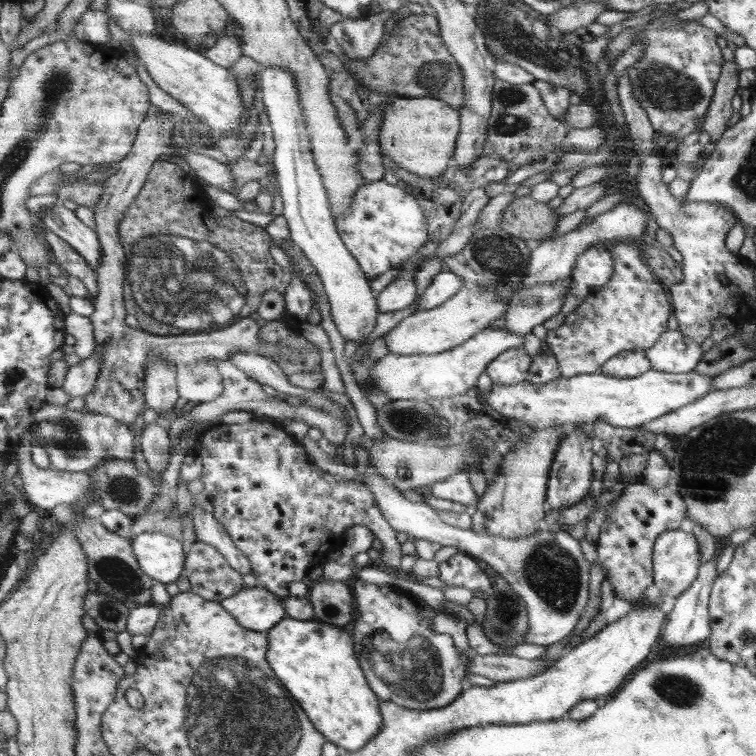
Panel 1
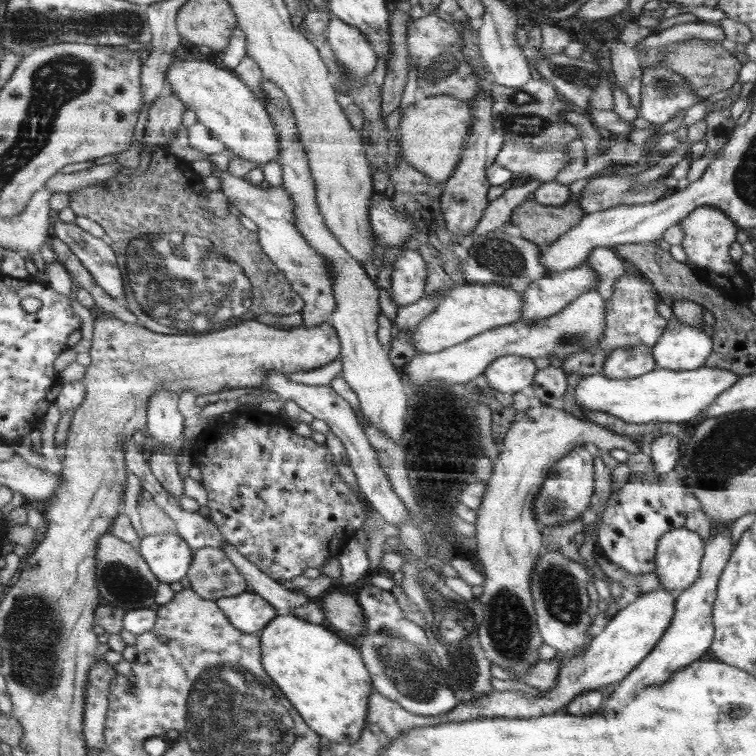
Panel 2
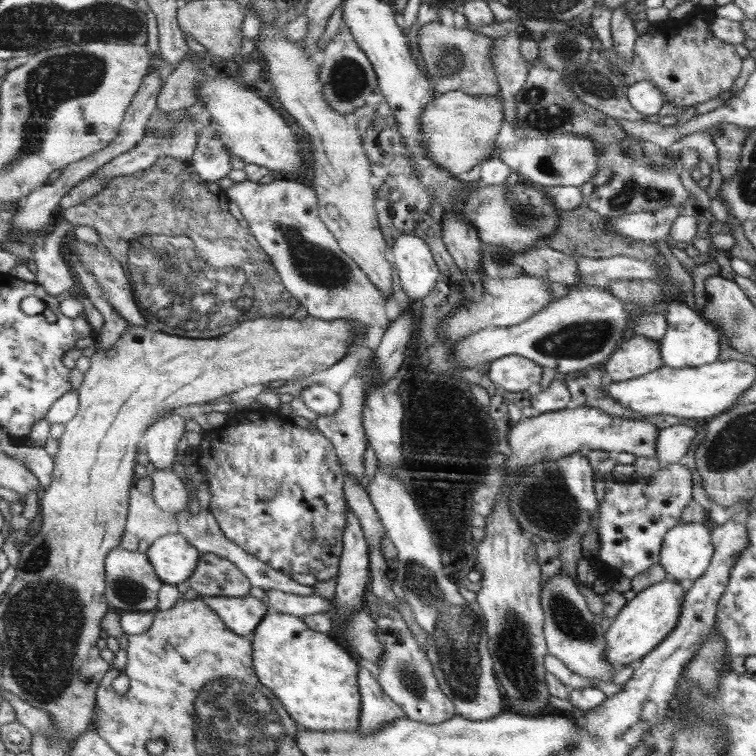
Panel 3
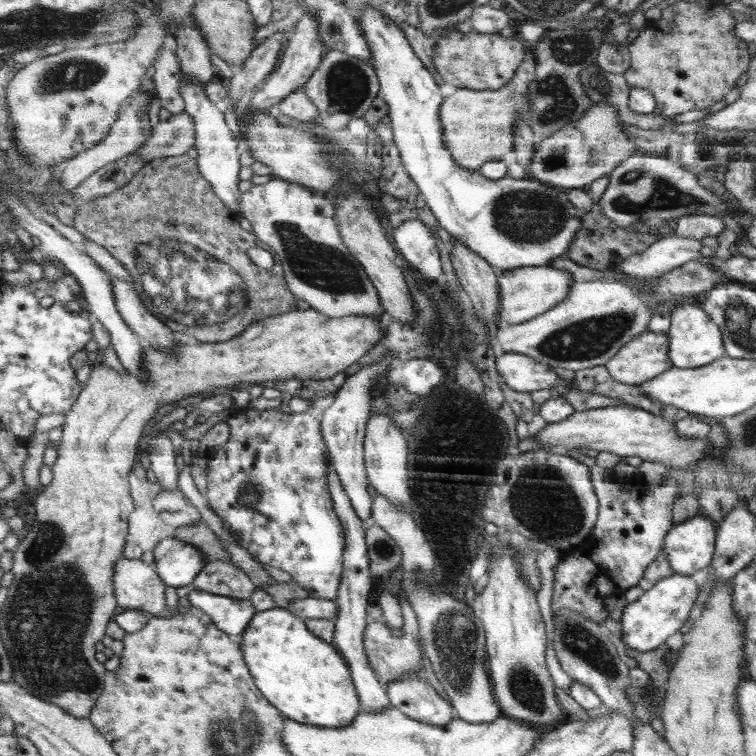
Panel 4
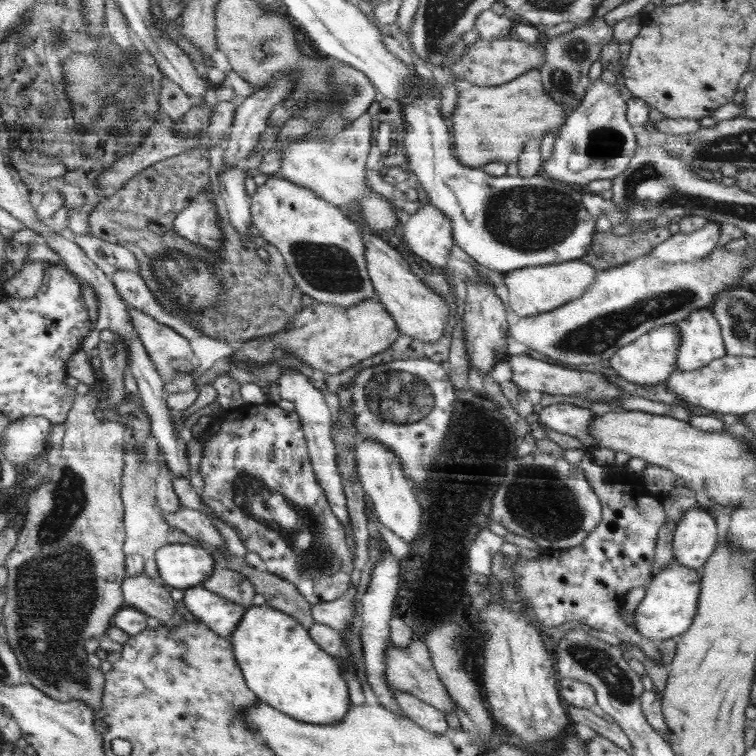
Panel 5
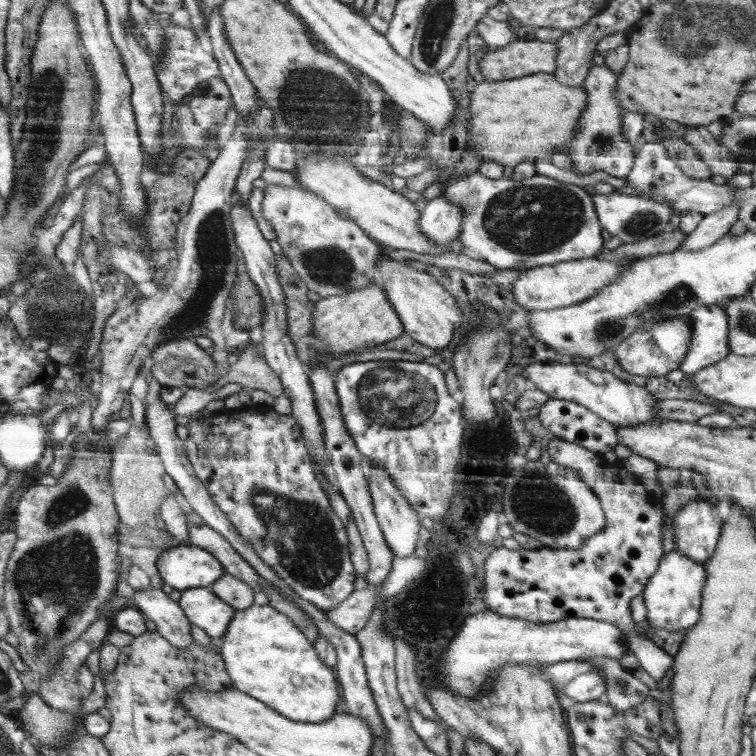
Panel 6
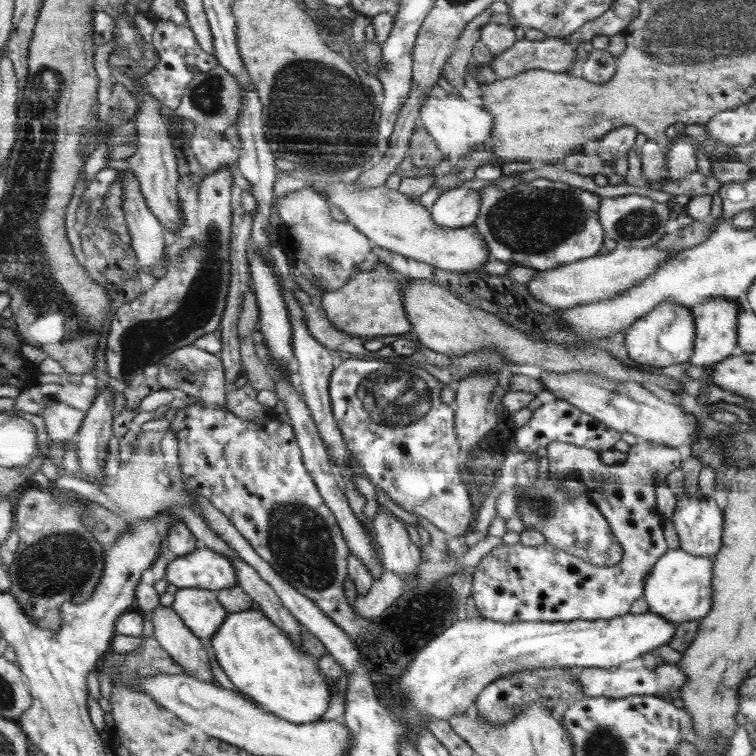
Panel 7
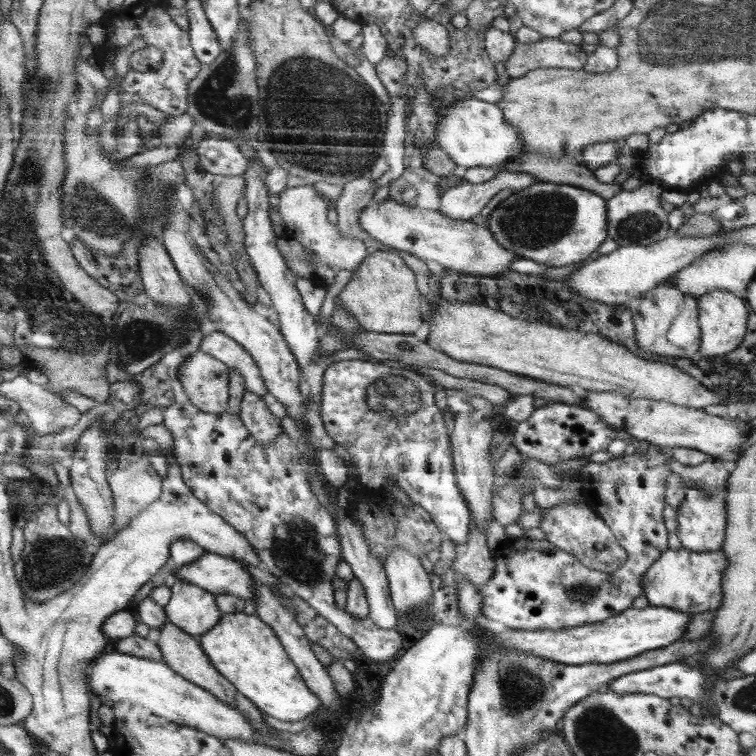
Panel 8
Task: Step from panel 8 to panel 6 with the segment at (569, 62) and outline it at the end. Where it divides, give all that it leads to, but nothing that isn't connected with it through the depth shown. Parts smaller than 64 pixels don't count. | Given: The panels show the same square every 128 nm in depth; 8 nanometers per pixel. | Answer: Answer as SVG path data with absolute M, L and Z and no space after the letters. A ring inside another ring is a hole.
M517 38L514 42L500 48L489 48L486 54L478 59L479 69L486 81L507 81L526 77L530 74L552 73L557 70L558 44L540 40L524 40Z

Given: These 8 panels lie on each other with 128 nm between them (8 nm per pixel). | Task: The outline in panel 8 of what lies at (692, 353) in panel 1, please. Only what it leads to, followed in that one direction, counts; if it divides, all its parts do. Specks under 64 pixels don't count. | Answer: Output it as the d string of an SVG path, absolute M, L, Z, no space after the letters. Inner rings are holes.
M714 289L711 293L697 298L700 314L701 346L698 356L709 357L731 353L745 338L748 332L748 303L742 296L726 289Z

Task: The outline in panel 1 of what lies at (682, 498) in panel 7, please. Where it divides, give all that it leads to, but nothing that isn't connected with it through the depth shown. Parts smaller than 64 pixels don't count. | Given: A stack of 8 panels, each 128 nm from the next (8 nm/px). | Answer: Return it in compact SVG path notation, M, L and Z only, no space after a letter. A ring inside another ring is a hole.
M681 529L666 531L657 539L653 552L653 583L662 596L678 597L697 581L702 564L701 545L692 533Z

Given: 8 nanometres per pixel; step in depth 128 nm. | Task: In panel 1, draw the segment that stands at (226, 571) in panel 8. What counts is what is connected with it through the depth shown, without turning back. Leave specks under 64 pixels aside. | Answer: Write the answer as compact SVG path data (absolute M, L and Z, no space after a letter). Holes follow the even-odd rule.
M144 532L135 536L132 546L142 569L158 582L176 583L184 565L184 546L162 532Z

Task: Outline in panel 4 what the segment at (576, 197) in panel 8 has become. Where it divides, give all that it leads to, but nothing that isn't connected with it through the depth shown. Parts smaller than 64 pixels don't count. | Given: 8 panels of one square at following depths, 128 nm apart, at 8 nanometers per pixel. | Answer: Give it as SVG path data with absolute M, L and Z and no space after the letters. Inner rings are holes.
M365 6L361 13L360 26L372 53L370 64L379 80L378 96L382 96L382 100L389 107L389 126L393 130L395 146L398 148L402 165L416 183L420 194L424 196L426 206L436 217L439 228L446 230L468 250L480 254L491 267L496 266L502 272L517 267L546 266L548 262L554 261L554 258L566 256L576 234L581 230L579 210L570 201L568 189L528 177L516 180L506 175L501 179L490 179L478 170L471 171L458 165L443 140L440 113L445 98L442 97L432 74L412 51L404 32L382 10Z

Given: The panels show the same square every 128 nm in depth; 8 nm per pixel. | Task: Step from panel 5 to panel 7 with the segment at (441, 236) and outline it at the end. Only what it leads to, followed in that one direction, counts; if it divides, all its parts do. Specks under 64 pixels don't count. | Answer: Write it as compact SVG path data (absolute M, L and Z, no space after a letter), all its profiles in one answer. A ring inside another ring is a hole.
M465 186L442 193L432 205L432 218L445 228L471 226L477 221L481 210L480 191Z

